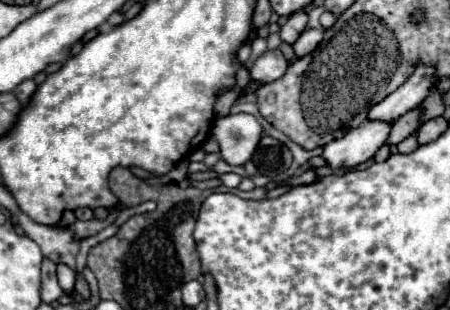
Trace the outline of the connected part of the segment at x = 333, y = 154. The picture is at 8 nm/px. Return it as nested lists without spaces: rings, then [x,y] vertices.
[[[365,119],[357,129],[345,133],[345,137],[325,145],[323,157],[329,167],[353,169],[359,163],[373,159],[381,145],[387,143],[393,123]]]

